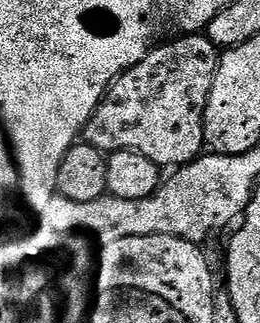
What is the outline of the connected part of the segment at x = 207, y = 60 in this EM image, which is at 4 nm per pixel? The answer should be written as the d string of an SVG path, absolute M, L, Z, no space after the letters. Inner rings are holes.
M197 33L195 35L181 35L173 38L171 41L161 42L159 45L149 51L146 58L138 61L138 65L134 65L126 73L122 73L112 82L108 92L105 93L104 99L98 105L98 109L92 114L92 120L88 122L82 136L83 142L99 147L105 153L114 151L140 151L142 157L150 157L150 161L154 161L162 169L175 169L183 167L186 163L191 163L193 159L199 159L205 150L204 142L204 114L206 113L206 101L210 97L210 89L214 85L214 73L220 64L221 52L211 43L207 34Z

